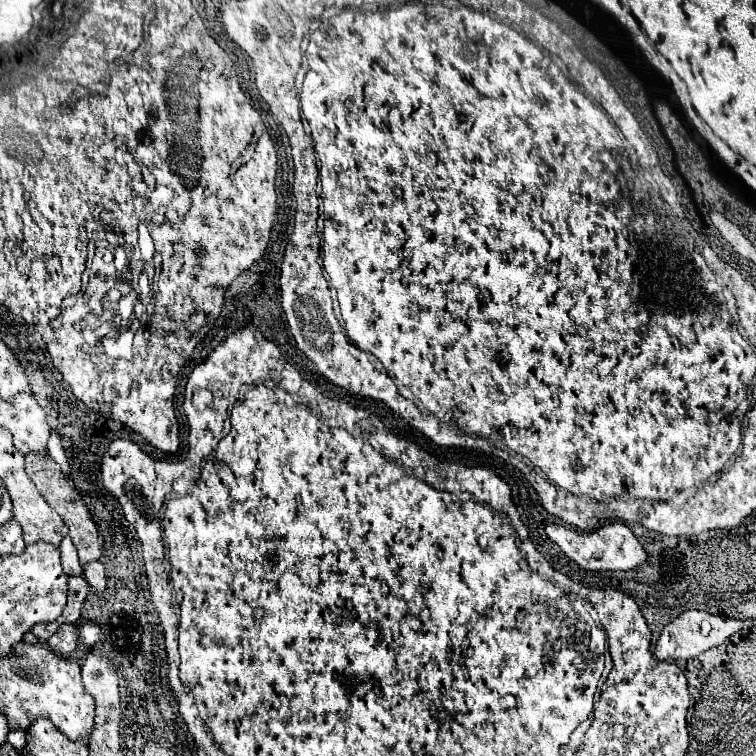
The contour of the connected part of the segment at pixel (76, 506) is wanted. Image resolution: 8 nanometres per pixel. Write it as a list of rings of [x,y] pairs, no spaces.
[[[32,452],[32,454],[26,456],[26,472],[28,472],[30,480],[32,480],[32,482],[38,486],[38,490],[42,492],[44,500],[46,500],[46,502],[62,516],[62,520],[66,522],[66,526],[68,526],[68,530],[70,530],[68,536],[72,538],[72,542],[74,542],[74,546],[76,546],[76,550],[78,550],[80,564],[86,566],[86,564],[90,564],[90,562],[102,560],[102,556],[104,556],[106,550],[104,550],[104,546],[102,546],[102,542],[100,542],[100,532],[98,532],[98,528],[96,528],[96,524],[94,524],[94,520],[92,520],[92,516],[90,516],[86,504],[82,502],[82,498],[80,498],[78,492],[74,490],[72,482],[64,478],[60,466],[58,466],[46,452]]]

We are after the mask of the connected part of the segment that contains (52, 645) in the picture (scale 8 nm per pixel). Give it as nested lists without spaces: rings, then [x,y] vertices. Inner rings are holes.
[[[62,624],[58,631],[46,640],[48,648],[58,656],[70,655],[77,646],[79,630],[74,624]]]

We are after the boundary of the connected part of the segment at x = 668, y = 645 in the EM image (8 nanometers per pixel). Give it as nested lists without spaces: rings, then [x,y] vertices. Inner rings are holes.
[[[686,610],[682,612],[676,620],[672,620],[670,624],[666,624],[662,628],[662,634],[656,642],[656,656],[660,656],[660,660],[688,660],[688,658],[696,658],[698,654],[724,644],[728,638],[732,638],[734,634],[746,632],[746,622],[742,620],[728,620],[728,618],[720,618],[716,614],[704,612],[704,610]]]

